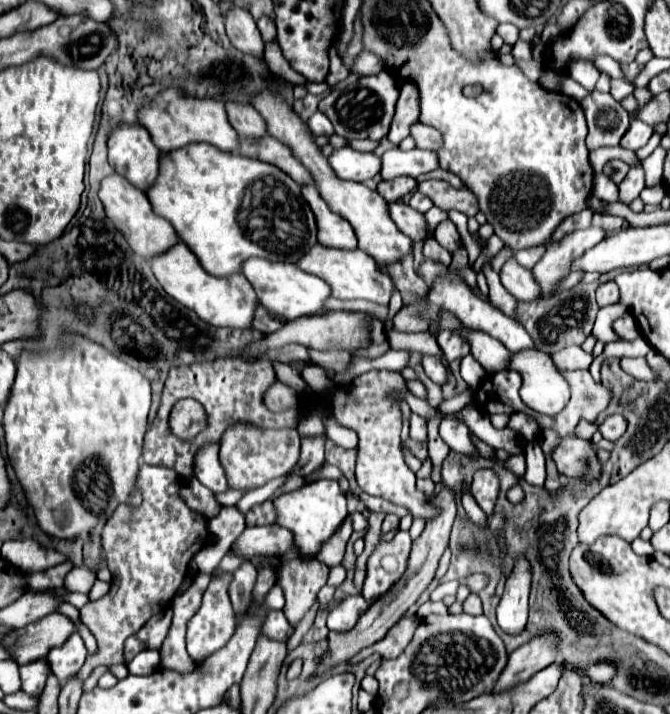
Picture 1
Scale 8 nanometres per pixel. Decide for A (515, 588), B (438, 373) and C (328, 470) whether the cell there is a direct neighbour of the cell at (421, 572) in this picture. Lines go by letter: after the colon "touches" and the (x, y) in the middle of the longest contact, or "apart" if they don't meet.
A: apart
B: apart
C: apart

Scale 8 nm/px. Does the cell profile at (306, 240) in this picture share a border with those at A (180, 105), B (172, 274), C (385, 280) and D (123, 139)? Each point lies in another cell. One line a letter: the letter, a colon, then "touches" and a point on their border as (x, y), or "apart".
A: touches (200, 142)
B: touches (204, 267)
C: touches (307, 252)
D: touches (158, 175)

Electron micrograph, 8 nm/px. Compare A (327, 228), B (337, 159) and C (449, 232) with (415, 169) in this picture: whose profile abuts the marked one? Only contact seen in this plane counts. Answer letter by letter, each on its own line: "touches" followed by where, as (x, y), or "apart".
A: apart
B: touches (380, 165)
C: apart

